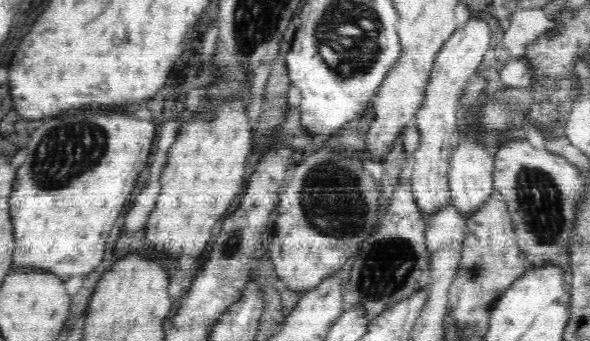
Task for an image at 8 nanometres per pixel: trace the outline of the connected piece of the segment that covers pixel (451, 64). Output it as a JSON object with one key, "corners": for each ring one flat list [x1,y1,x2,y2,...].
{"corners":[[471,17,464,24,461,31,454,31,445,42,442,50,437,54,429,81,425,88,425,98,422,106,415,114,415,126,420,131,421,139,418,150,414,151,411,167,408,171,418,210,426,220,445,208,451,202,451,192,448,182,450,152,452,152,452,138,458,128,458,112,460,100,467,84,474,78,482,57,490,48,492,32,486,21]]}

